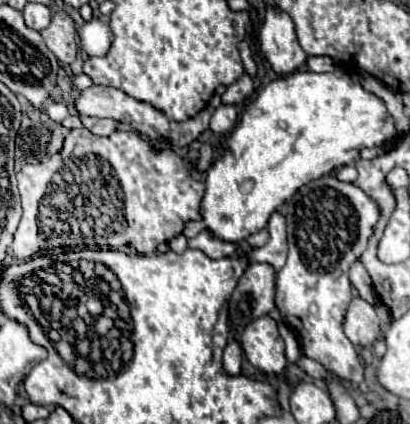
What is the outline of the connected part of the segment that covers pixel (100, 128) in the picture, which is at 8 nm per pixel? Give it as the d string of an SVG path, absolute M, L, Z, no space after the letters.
M81 117L83 127L89 129L95 135L109 135L119 127L119 121L115 119L99 119L99 117Z

